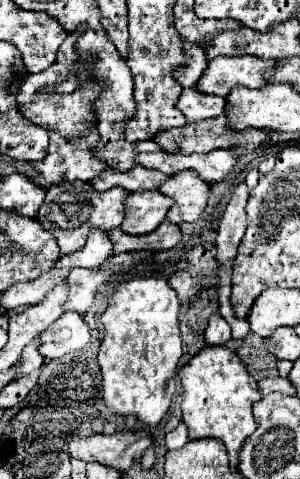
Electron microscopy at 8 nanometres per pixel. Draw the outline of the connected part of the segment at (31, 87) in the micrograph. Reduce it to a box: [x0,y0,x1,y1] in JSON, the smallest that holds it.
[17,30,101,138]

